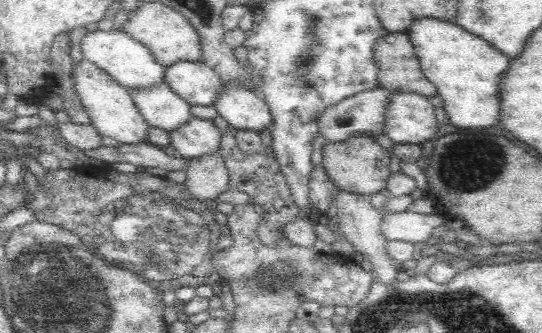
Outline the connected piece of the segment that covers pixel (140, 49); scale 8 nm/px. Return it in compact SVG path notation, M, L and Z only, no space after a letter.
M113 28L109 31L89 31L80 41L83 58L100 67L117 83L129 89L151 89L165 83L167 66L161 65L146 45L131 39L125 32Z

